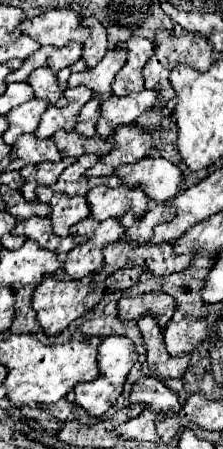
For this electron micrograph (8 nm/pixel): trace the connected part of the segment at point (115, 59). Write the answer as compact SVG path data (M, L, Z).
M110 50L106 52L106 56L98 62L96 68L92 70L84 70L80 74L72 74L68 80L70 88L76 86L86 86L90 88L96 96L106 96L112 94L112 80L116 78L118 70L122 68L122 64L126 62L126 52L124 50Z

